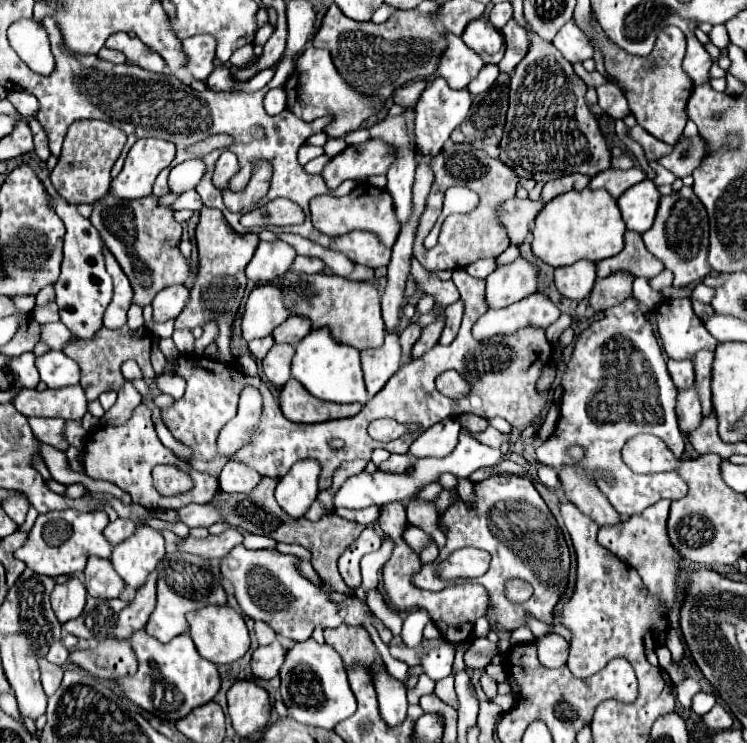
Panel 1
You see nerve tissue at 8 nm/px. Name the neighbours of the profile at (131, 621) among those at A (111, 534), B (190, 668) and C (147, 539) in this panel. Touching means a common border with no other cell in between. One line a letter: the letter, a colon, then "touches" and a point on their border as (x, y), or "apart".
A: apart
B: touches (136, 632)
C: touches (145, 580)

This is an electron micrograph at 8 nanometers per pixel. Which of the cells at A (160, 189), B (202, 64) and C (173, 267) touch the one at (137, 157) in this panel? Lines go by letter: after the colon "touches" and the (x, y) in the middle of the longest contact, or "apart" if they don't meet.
A: touches (155, 180)
B: apart
C: touches (128, 199)

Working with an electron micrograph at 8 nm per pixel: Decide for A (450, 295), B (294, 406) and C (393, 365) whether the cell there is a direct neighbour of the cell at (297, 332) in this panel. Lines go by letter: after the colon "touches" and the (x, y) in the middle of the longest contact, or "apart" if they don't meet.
A: apart
B: apart
C: apart

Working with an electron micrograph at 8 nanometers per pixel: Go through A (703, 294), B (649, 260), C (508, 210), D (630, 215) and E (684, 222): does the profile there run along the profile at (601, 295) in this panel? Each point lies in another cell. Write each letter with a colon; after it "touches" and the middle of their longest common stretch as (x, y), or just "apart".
A: apart
B: touches (616, 271)
C: apart
D: apart
E: apart

